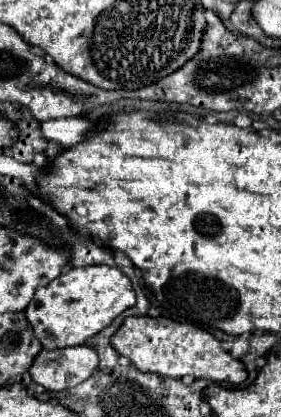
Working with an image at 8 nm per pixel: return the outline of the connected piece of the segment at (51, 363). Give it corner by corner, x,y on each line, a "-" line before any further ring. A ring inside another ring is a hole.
89,344
43,350
29,368
33,380
47,390
69,390
87,380
99,364
99,356

